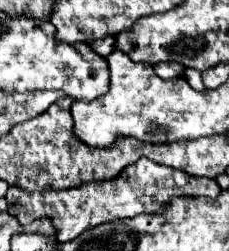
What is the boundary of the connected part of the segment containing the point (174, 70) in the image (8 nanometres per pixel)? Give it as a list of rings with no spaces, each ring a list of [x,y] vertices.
[[[160,62],[154,65],[155,73],[164,80],[179,77],[184,72],[184,66],[178,62]]]

